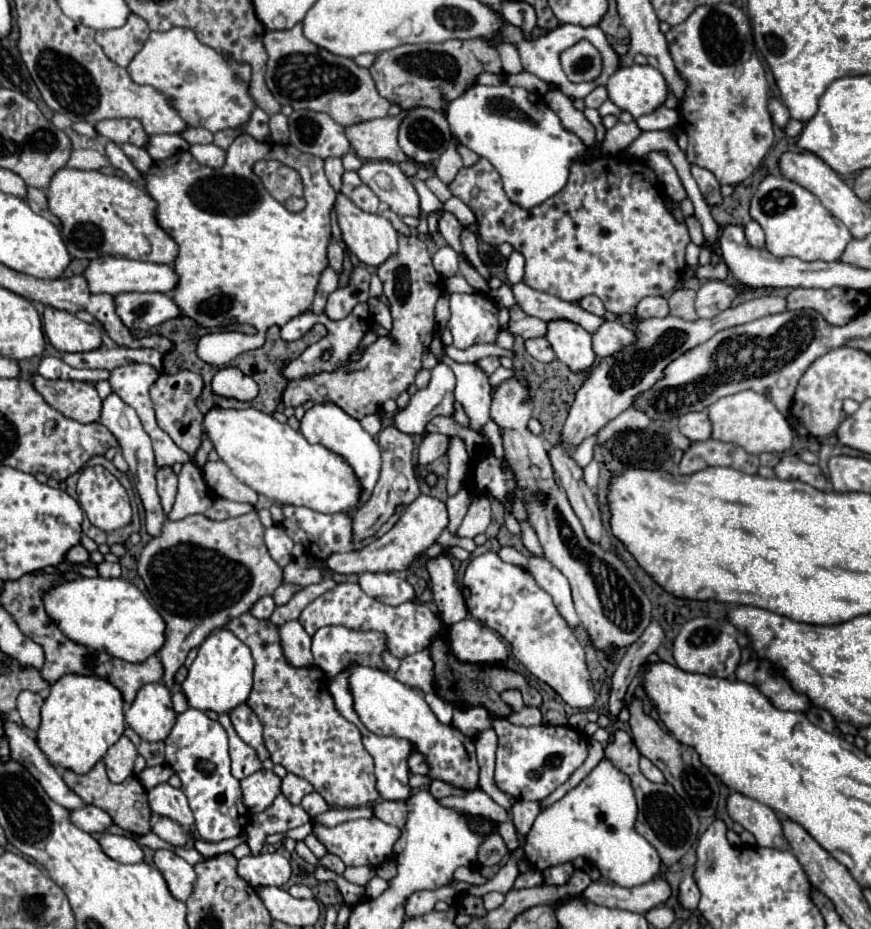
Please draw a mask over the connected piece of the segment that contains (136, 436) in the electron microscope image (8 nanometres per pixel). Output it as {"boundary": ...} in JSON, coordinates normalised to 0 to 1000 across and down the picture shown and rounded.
{"boundary":[[[125,424],[121,431],[118,431],[118,441],[116,441],[116,456],[137,474],[137,480],[139,480],[139,487],[141,487],[141,493],[146,495],[148,499],[148,508],[153,512],[153,519],[157,523],[157,530],[162,534],[162,540],[164,540],[164,547],[166,547],[166,568],[173,577],[183,575],[185,571],[185,564],[189,560],[189,553],[187,553],[187,547],[185,547],[185,540],[183,540],[183,532],[180,532],[180,517],[178,517],[178,508],[180,508],[180,502],[178,502],[178,491],[176,491],[176,482],[173,482],[173,471],[171,467],[164,463],[164,456],[157,448],[157,443],[146,437],[134,424]]]}

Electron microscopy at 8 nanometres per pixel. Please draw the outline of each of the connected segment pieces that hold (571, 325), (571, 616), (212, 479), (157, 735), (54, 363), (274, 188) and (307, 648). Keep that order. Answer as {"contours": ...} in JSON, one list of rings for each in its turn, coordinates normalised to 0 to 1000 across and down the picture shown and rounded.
{"contours":[[[[656,344],[628,347],[626,364],[630,366],[637,383],[660,400],[679,396],[683,390],[679,360]]],[[[607,601],[607,616],[614,622],[614,626],[635,642],[635,648],[639,652],[639,657],[646,661],[646,665],[651,665],[651,672],[656,676],[665,674],[665,665],[662,659],[658,654],[658,644],[656,644],[656,631],[653,624],[626,601]]],[[[238,497],[233,502],[233,515],[238,519],[238,523],[249,532],[249,534],[258,534],[261,538],[268,540],[284,540],[293,545],[295,538],[295,530],[290,525],[286,525],[284,521],[274,519],[274,515],[268,512],[268,508],[263,506],[261,499],[256,497]]],[[[187,734],[162,738],[157,751],[144,766],[146,779],[162,792],[162,797],[169,799],[189,797],[201,779],[201,773],[196,745]]],[[[52,383],[45,392],[45,403],[54,409],[100,409],[100,405],[104,405],[104,400],[116,400],[118,409],[123,409],[127,405],[125,398],[88,398],[88,396],[82,396],[70,385],[61,385],[61,383]]],[[[297,172],[290,179],[290,185],[300,192],[307,207],[332,228],[346,228],[350,224],[348,196],[341,183],[318,172]]],[[[336,667],[320,676],[323,682],[323,695],[330,704],[330,713],[334,717],[357,717],[359,704],[357,704],[357,685],[348,678],[348,674]]]]}

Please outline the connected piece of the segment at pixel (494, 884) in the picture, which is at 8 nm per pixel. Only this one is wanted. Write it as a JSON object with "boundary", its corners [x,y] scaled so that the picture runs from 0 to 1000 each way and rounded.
{"boundary":[[[598,913],[591,915],[591,917],[587,917],[584,928],[573,936],[573,941],[571,941],[568,945],[564,945],[564,947],[561,947],[559,952],[555,952],[555,954],[541,954],[541,956],[536,956],[534,962],[538,962],[538,964],[557,964],[557,962],[561,962],[561,960],[577,960],[577,962],[582,962],[582,960],[587,958],[591,945],[596,943],[594,928],[596,928],[598,924],[600,924],[600,915],[598,915]]]}

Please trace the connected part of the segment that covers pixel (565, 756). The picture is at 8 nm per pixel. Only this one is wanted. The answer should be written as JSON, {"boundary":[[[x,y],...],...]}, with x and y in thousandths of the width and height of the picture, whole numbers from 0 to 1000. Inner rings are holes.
{"boundary":[[[571,773],[564,784],[568,786],[573,801],[571,801],[571,827],[568,827],[568,842],[571,846],[587,855],[591,861],[623,861],[635,850],[639,850],[674,816],[674,794],[669,788],[658,786],[653,781],[633,781],[633,779],[619,779],[619,781],[591,781],[580,773]]]}

